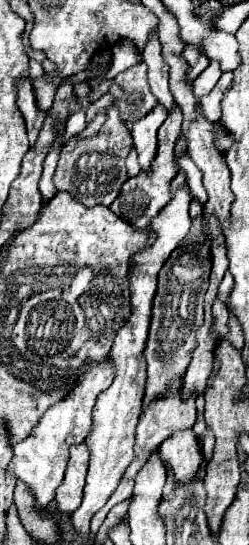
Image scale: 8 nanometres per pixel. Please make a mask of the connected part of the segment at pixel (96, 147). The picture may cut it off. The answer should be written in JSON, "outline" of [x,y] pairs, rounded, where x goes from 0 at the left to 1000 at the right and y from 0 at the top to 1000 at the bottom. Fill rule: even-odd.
{"outline":[[[462,193],[422,200],[422,207],[430,207],[430,222],[406,233],[398,248],[357,251],[357,255],[285,251],[253,266],[237,303],[229,303],[229,314],[221,314],[221,325],[213,325],[229,350],[269,350],[277,358],[293,358],[317,372],[333,372],[349,380],[446,376],[462,369],[462,361],[478,358],[494,336],[518,328],[502,295],[510,295],[510,284],[534,273],[526,244],[502,233],[502,226],[486,222]],[[333,284],[341,284],[341,299],[325,299]]]}

